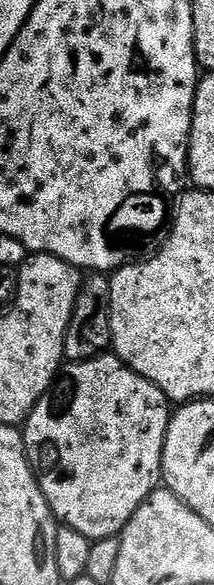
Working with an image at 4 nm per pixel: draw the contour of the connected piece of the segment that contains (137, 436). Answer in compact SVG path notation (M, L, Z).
M114 353L101 354L97 358L90 358L88 362L73 362L64 365L53 389L32 408L31 415L27 417L21 430L23 446L27 450L27 462L35 473L41 492L56 519L64 526L77 528L77 532L81 532L92 540L113 538L122 534L123 529L127 527L127 521L133 516L133 512L137 512L139 505L160 485L163 473L163 445L172 413L172 407L165 395L149 380L145 380L140 374L130 370L121 359L115 357Z

